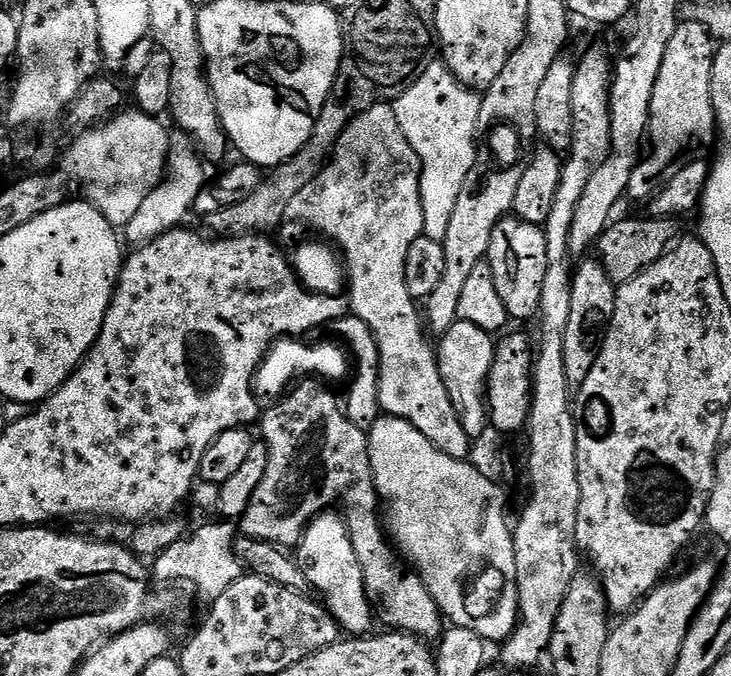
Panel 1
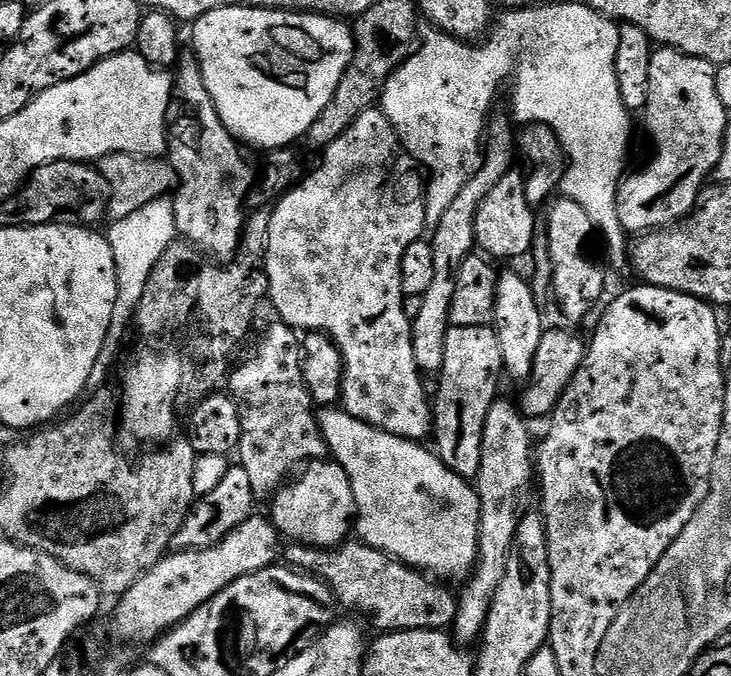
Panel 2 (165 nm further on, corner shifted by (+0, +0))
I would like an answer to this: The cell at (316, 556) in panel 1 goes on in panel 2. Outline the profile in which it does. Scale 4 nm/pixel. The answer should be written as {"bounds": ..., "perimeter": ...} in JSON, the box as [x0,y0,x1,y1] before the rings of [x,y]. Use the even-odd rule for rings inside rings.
{"bounds":[271,462,358,548],"perimeter":[[[313,462],[307,465],[295,479],[285,483],[284,487],[271,497],[271,504],[271,527],[275,528],[285,541],[308,544],[311,548],[340,547],[349,539],[358,515],[354,486],[350,486],[350,474],[346,474],[343,466],[335,462]]]}

